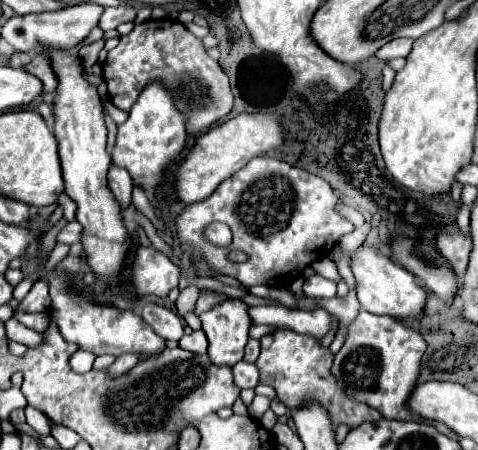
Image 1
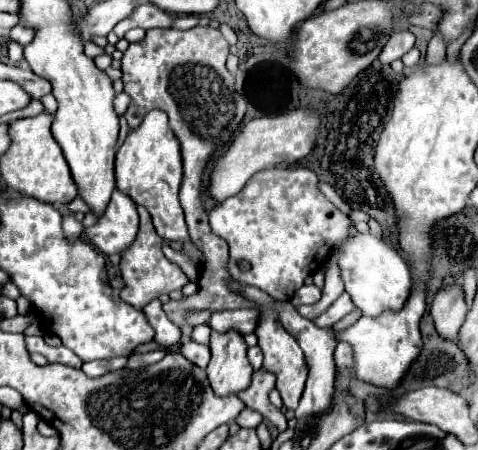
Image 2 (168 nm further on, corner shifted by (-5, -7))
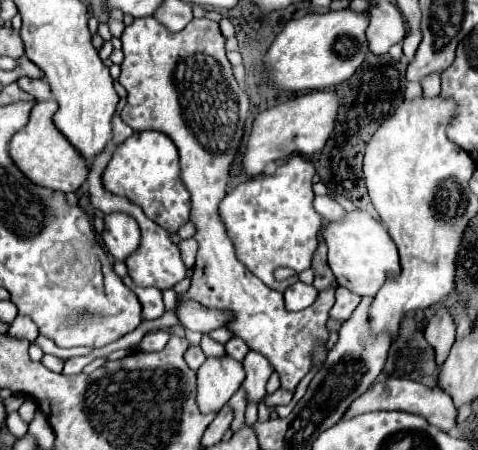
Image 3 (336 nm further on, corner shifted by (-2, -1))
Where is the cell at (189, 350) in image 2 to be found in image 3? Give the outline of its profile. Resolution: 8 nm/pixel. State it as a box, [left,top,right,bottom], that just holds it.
[185,345,207,371]

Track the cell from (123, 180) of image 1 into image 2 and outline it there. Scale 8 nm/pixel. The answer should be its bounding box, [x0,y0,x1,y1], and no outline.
[84,189,138,255]

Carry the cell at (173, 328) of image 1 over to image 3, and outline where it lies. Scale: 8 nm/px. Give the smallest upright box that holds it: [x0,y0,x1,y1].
[133,287,165,319]

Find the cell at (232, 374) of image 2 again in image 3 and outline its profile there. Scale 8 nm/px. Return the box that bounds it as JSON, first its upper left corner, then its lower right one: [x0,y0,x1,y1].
[197,357,245,413]

